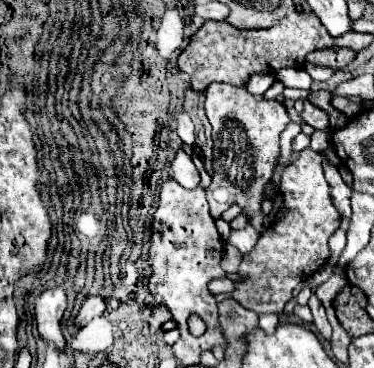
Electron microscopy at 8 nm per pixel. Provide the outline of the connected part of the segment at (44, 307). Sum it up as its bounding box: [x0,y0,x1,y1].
[36,287,68,351]

